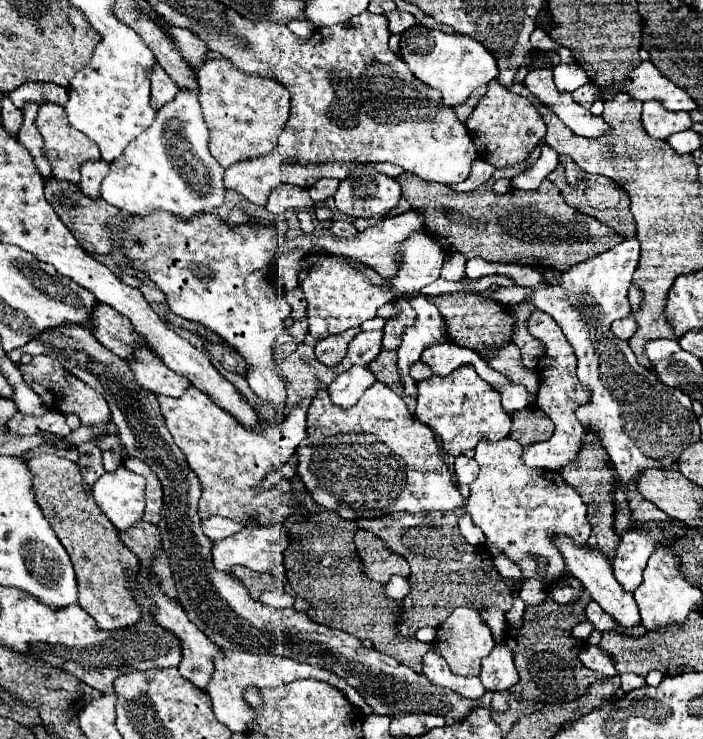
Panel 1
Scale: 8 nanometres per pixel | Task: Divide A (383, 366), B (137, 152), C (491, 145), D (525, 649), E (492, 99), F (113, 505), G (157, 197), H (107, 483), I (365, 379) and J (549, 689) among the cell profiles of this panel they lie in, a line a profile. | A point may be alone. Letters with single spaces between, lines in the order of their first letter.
A
B G
C E
D J
F H
I

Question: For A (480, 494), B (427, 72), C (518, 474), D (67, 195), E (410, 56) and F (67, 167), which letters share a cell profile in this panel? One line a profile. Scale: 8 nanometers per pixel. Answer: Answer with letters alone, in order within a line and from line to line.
A C
B E
D
F

